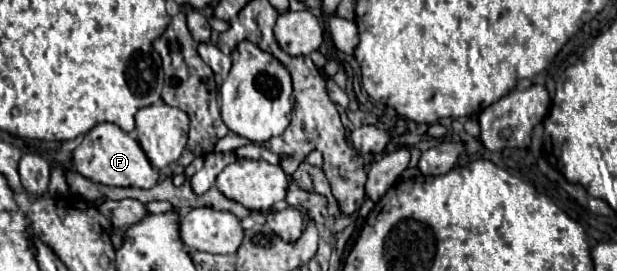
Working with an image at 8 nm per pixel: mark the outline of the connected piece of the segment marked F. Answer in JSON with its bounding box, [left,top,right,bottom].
[72,123,160,189]

